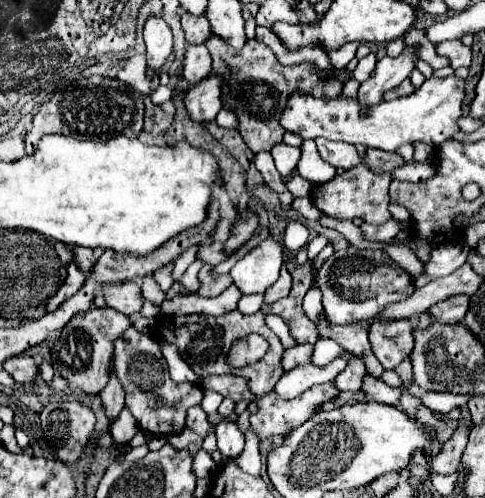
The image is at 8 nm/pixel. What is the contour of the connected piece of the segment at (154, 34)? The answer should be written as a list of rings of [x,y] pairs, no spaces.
[[[150,16],[144,24],[144,42],[148,66],[160,70],[172,52],[172,32],[168,24],[158,16]]]

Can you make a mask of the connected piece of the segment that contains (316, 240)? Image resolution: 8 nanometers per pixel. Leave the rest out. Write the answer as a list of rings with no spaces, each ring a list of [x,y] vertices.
[[[318,234],[318,236],[314,236],[310,242],[308,242],[308,258],[312,260],[324,246],[328,244],[328,238],[324,236],[324,234]]]

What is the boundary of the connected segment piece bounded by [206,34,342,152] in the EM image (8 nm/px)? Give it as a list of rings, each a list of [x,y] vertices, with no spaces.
[[[212,34],[206,48],[214,60],[214,72],[224,76],[224,108],[238,114],[238,132],[252,152],[272,150],[274,144],[282,142],[284,130],[280,130],[278,120],[284,110],[284,100],[288,100],[286,96],[292,94],[292,90],[308,90],[308,94],[342,94],[342,82],[332,74],[320,70],[312,62],[282,66],[276,54],[258,40],[246,40],[242,50],[234,50],[218,34]]]

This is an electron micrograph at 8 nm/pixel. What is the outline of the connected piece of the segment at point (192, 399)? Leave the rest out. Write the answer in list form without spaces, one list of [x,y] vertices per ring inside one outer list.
[[[130,326],[114,342],[114,366],[126,392],[126,408],[136,418],[138,426],[156,436],[172,436],[184,430],[186,410],[202,402],[202,390],[196,384],[174,384],[168,374],[168,364],[160,352],[160,344],[148,334]]]

